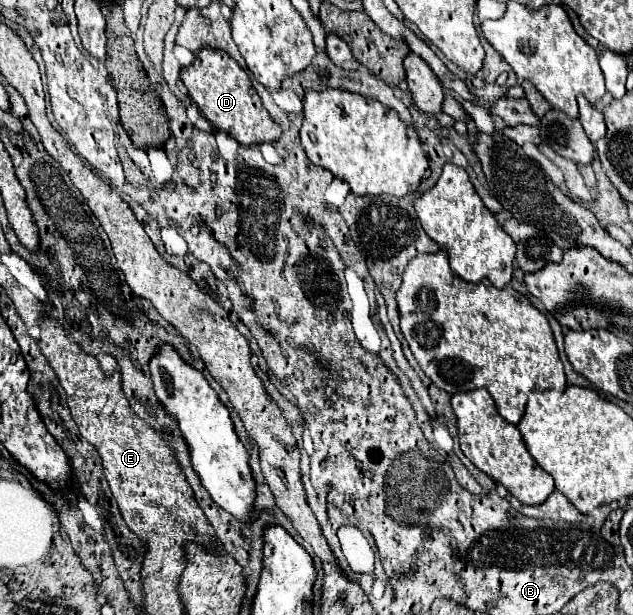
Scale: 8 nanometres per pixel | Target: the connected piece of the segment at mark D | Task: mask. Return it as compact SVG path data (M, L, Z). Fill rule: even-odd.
M201 49L195 55L195 61L189 67L181 69L181 81L187 87L187 95L201 109L207 121L217 129L235 137L241 145L259 145L275 143L281 137L281 129L269 117L261 105L261 97L253 89L247 73L219 49Z

